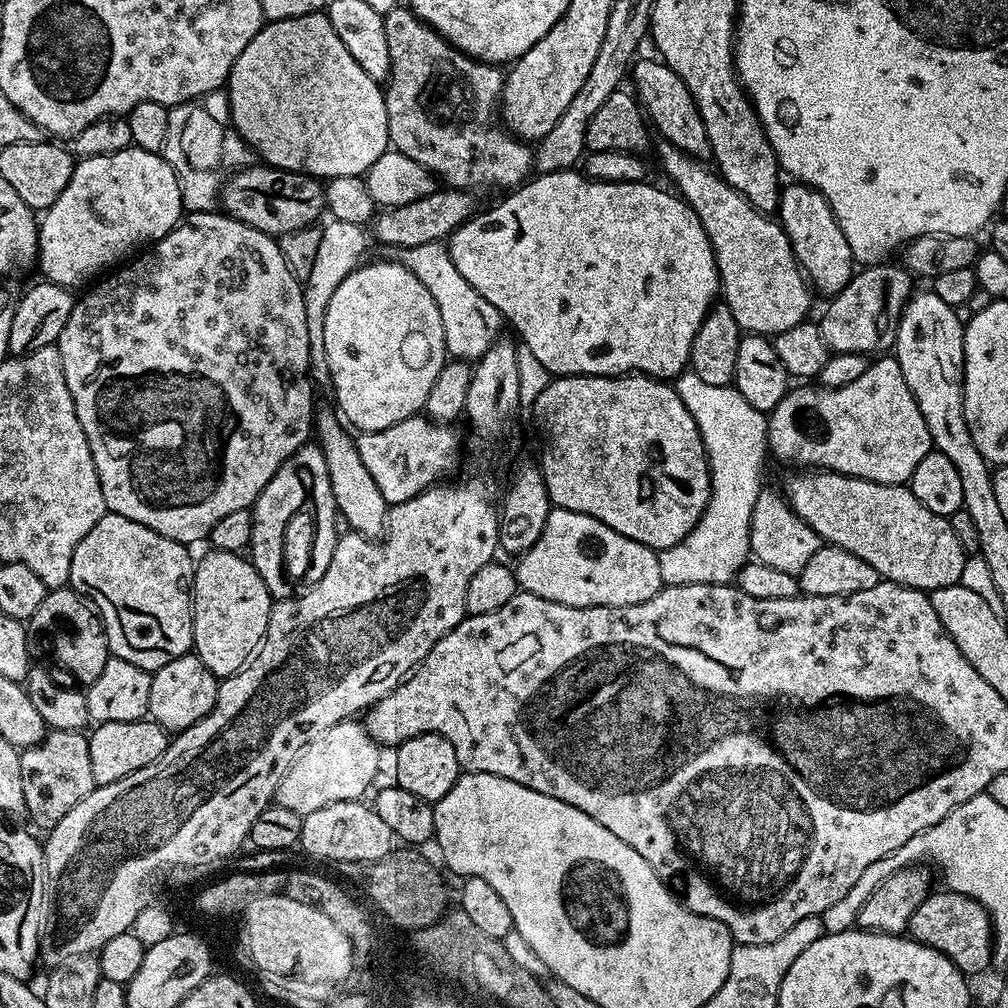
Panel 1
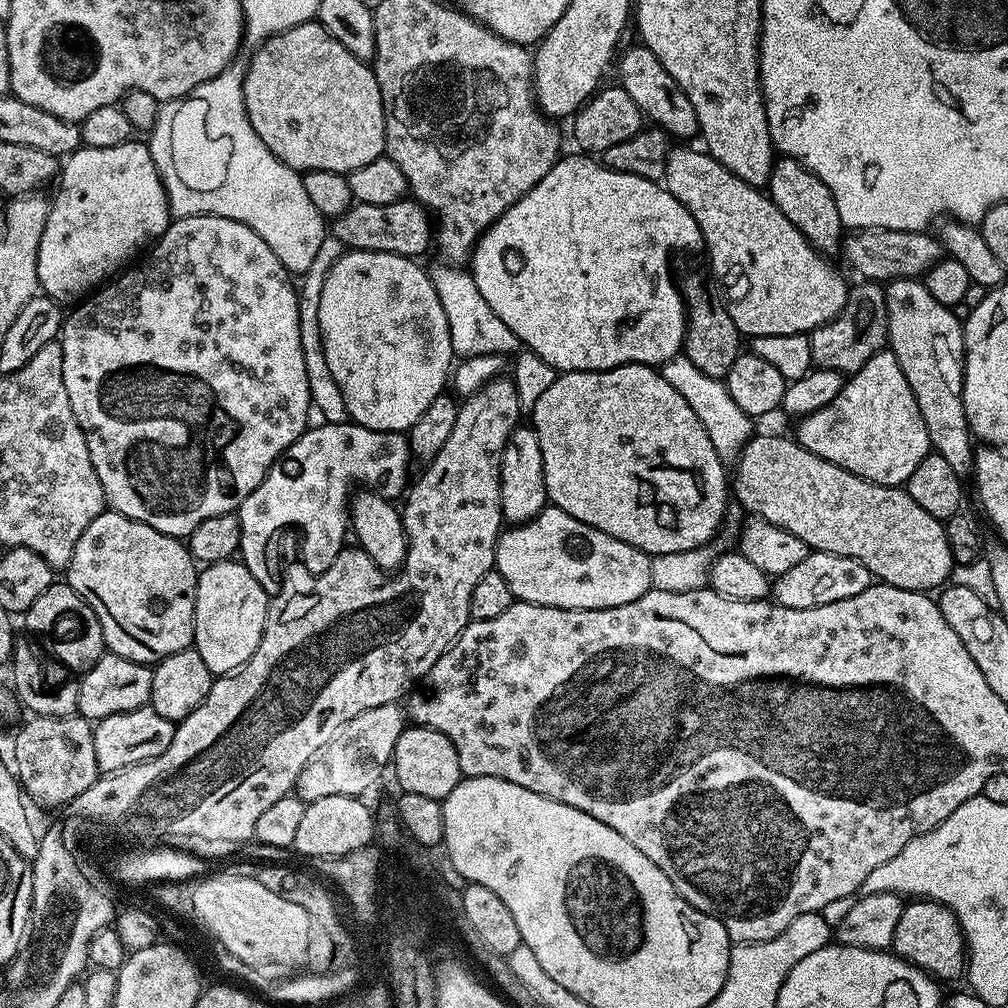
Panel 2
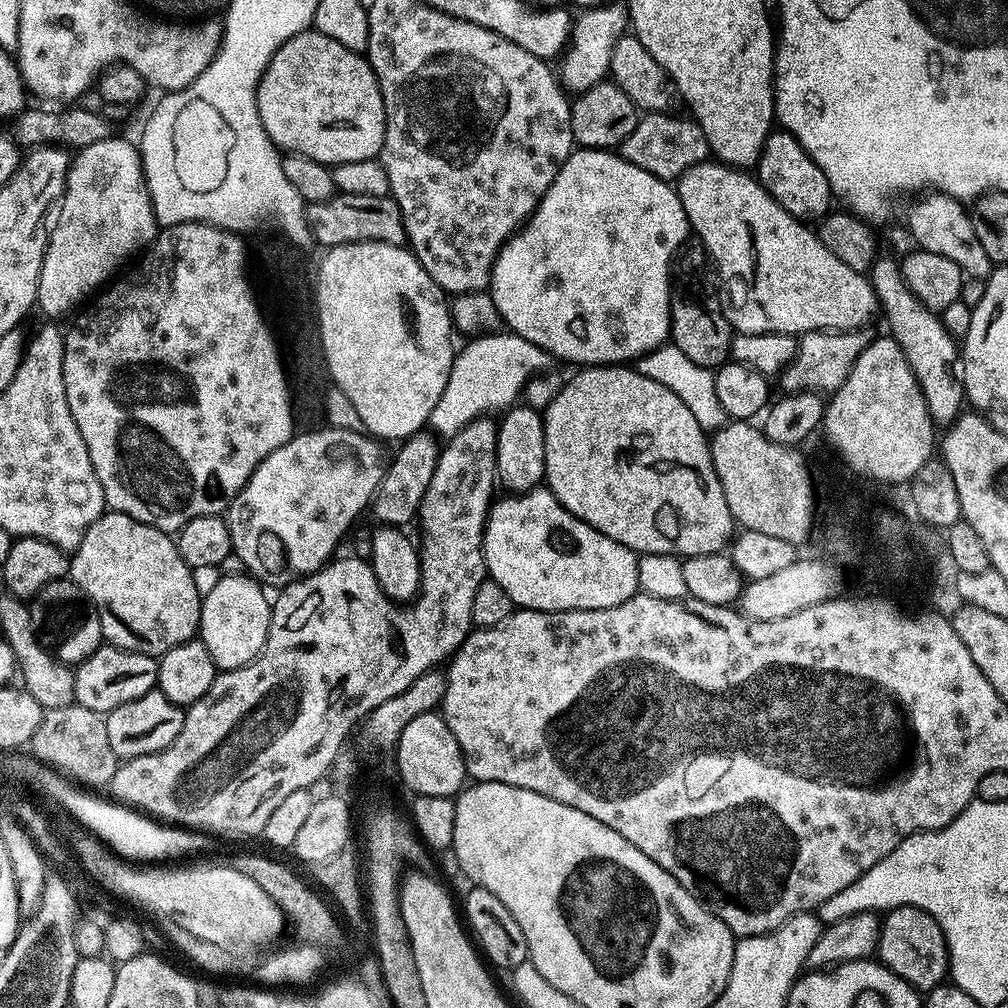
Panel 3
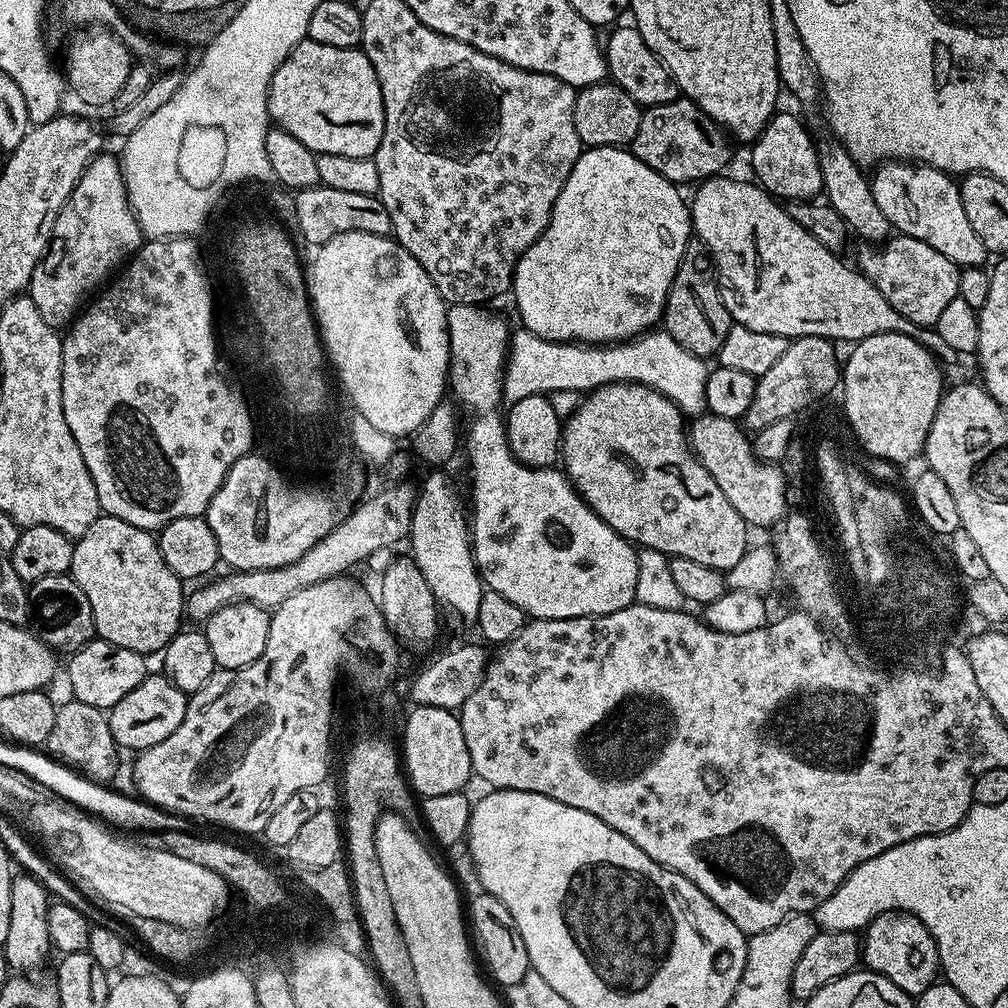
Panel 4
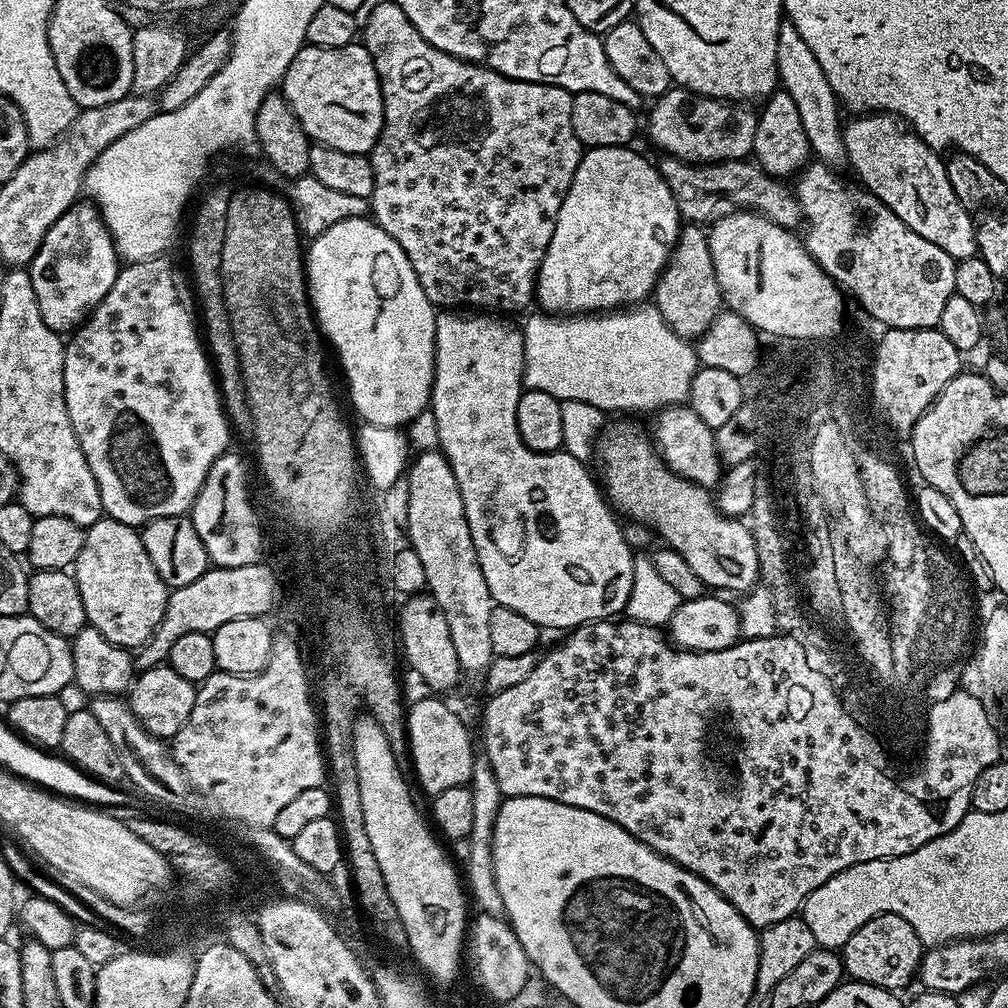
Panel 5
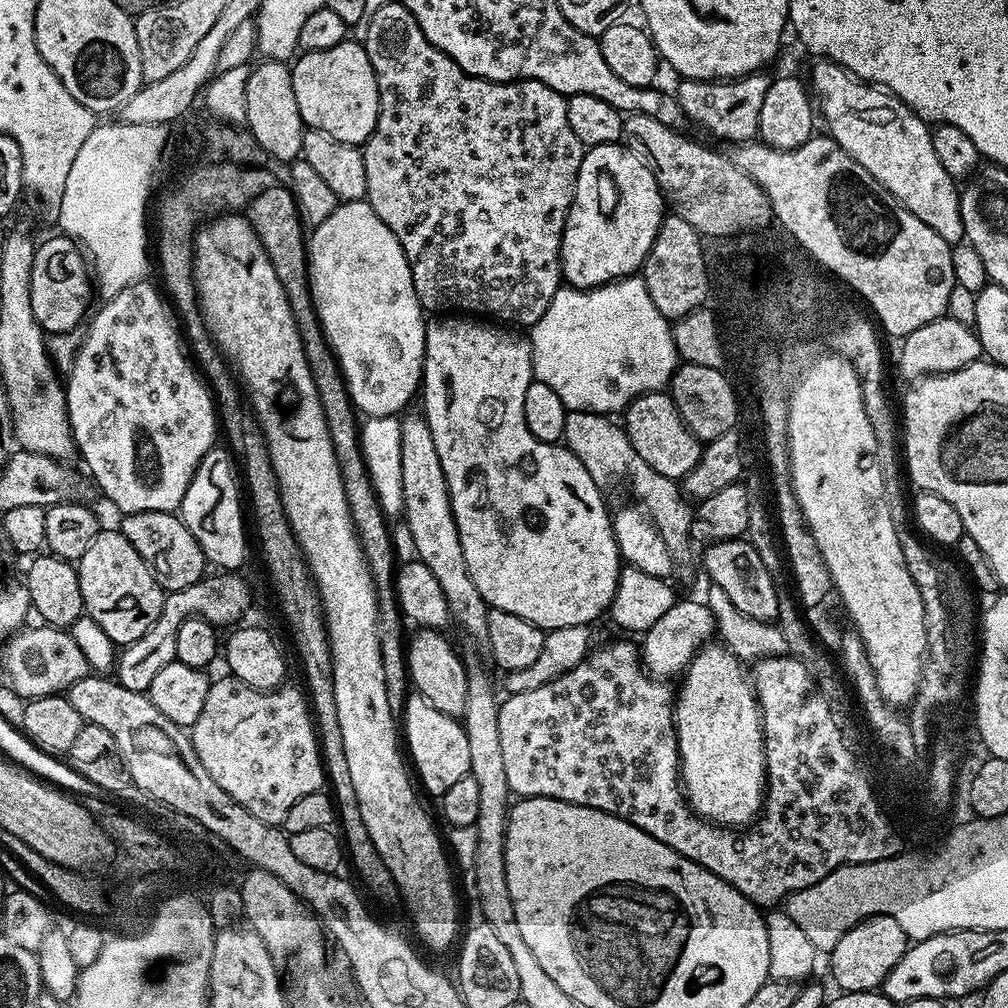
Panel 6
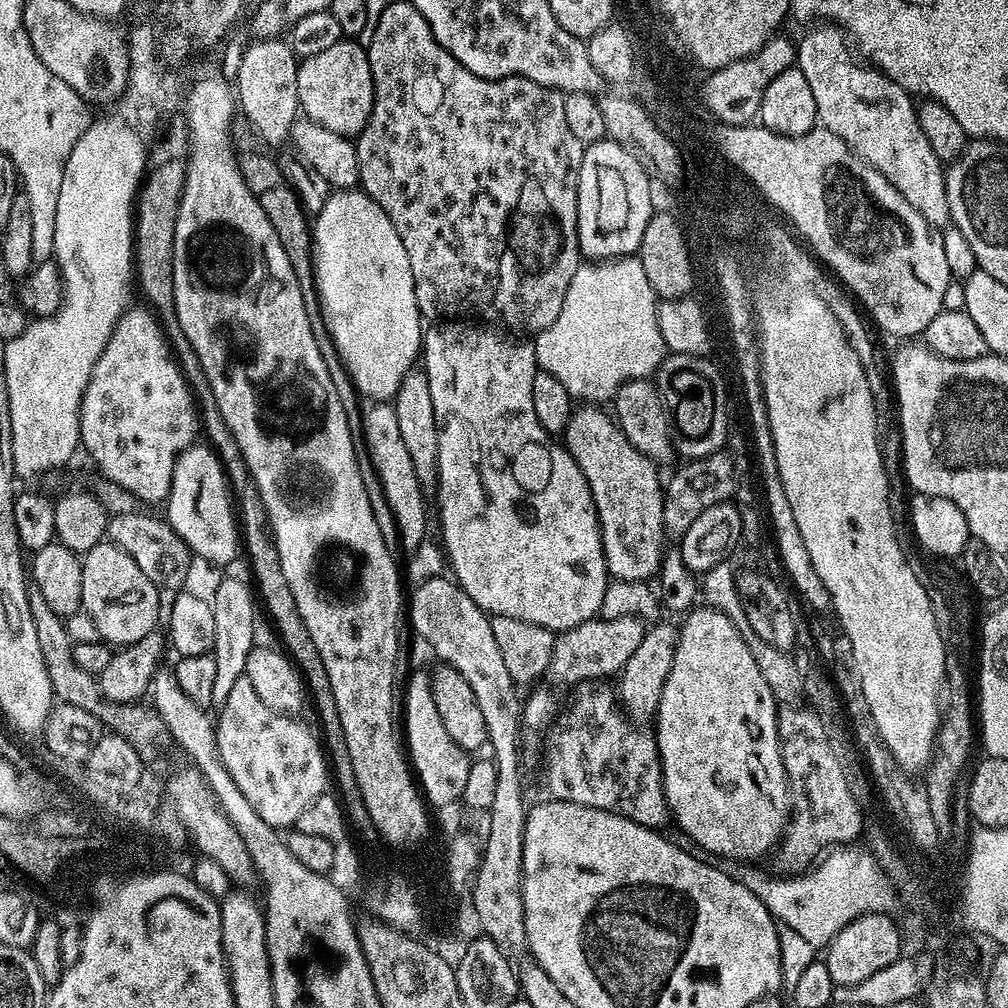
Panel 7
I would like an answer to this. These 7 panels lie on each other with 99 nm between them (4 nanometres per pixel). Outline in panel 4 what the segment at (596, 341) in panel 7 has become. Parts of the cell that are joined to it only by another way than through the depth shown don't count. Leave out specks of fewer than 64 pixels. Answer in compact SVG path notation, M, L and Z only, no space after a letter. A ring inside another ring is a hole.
M520 326L511 333L508 358L504 365L503 399L509 405L527 396L539 396L558 390L574 390L587 394L607 384L641 384L658 390L679 406L685 417L705 415L706 382L709 365L701 357L690 354L663 330L649 330L635 340L619 344L593 346L575 342L557 342L535 336Z

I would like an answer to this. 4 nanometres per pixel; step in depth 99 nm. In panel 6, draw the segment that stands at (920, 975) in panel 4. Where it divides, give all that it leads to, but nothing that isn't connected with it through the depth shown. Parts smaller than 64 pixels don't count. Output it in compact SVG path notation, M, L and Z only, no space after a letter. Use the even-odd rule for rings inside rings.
M868 916L842 935L831 950L832 980L841 993L874 992L883 985L886 974L898 966L906 954L910 939L892 916Z

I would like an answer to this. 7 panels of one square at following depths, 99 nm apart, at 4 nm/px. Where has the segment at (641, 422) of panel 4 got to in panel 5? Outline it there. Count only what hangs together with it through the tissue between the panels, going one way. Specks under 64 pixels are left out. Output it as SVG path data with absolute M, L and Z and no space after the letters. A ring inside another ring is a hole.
M620 424L617 428L610 428L607 429L609 432L604 440L604 449L601 452L599 449L598 458L600 454L600 460L604 463L602 488L611 507L629 512L635 523L644 524L648 529L654 530L657 537L661 536L664 539L663 543L667 547L682 554L682 558L686 558L690 570L694 570L694 574L698 574L698 578L709 589L744 594L757 587L760 568L751 527L743 519L724 515L716 507L713 493L709 489L700 488L694 482L670 471L662 461L647 431L643 432L636 424Z

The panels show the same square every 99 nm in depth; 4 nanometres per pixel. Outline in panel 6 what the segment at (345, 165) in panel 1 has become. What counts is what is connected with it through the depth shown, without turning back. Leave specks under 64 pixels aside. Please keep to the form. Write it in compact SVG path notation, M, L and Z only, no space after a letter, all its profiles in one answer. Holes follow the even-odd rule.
M346 38L338 46L330 46L330 50L314 50L304 52L301 60L291 65L294 82L294 98L298 98L298 110L302 114L308 128L326 130L326 134L338 138L338 142L362 146L372 136L378 118L380 99L378 98L378 82L374 70L370 66L370 58L366 54L363 43Z

